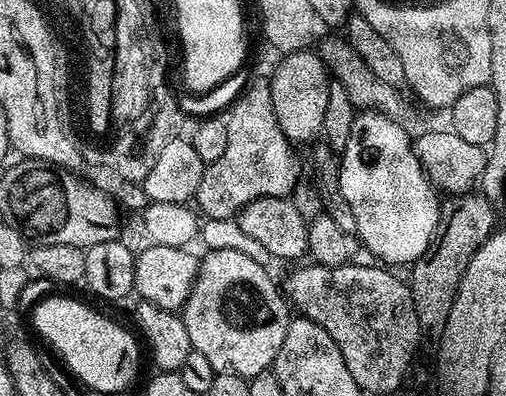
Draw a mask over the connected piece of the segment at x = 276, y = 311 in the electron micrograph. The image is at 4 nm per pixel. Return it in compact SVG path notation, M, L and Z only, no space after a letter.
M211 250L204 255L182 310L186 335L190 335L193 350L210 362L216 374L229 373L251 379L259 373L269 372L278 355L278 347L282 347L282 339L286 339L286 327L290 320L289 306L278 290L278 285L272 282L265 266L254 263L254 260L239 251Z

